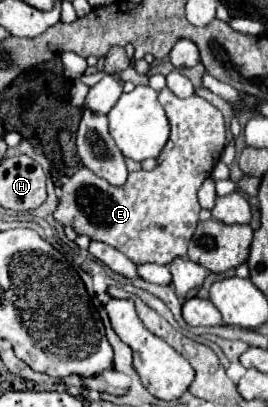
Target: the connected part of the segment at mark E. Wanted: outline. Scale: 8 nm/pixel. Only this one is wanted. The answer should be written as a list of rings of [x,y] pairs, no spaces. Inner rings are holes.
[[[168,88],[158,94],[158,100],[170,122],[170,138],[156,158],[156,168],[130,172],[126,184],[118,188],[84,166],[62,184],[62,198],[54,212],[62,226],[72,226],[76,234],[120,250],[134,264],[170,264],[174,258],[186,256],[188,242],[198,226],[196,192],[210,178],[226,146],[222,112],[208,100],[196,94],[182,100]]]

